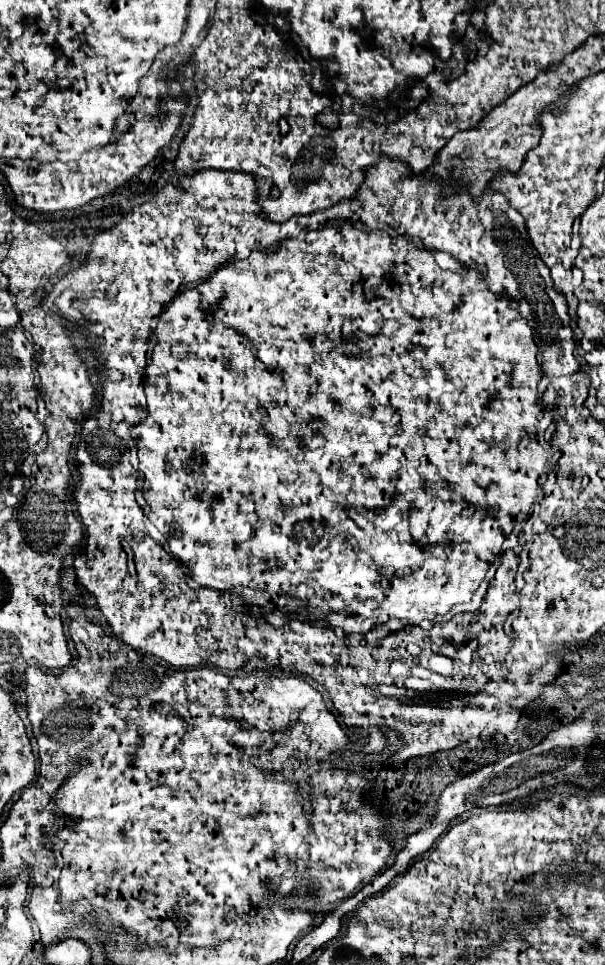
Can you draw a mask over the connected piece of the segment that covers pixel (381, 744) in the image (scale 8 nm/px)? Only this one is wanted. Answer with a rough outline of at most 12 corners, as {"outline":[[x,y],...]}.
{"outline":[[377,726],[369,728],[361,752],[377,754],[385,748],[385,734]]}

